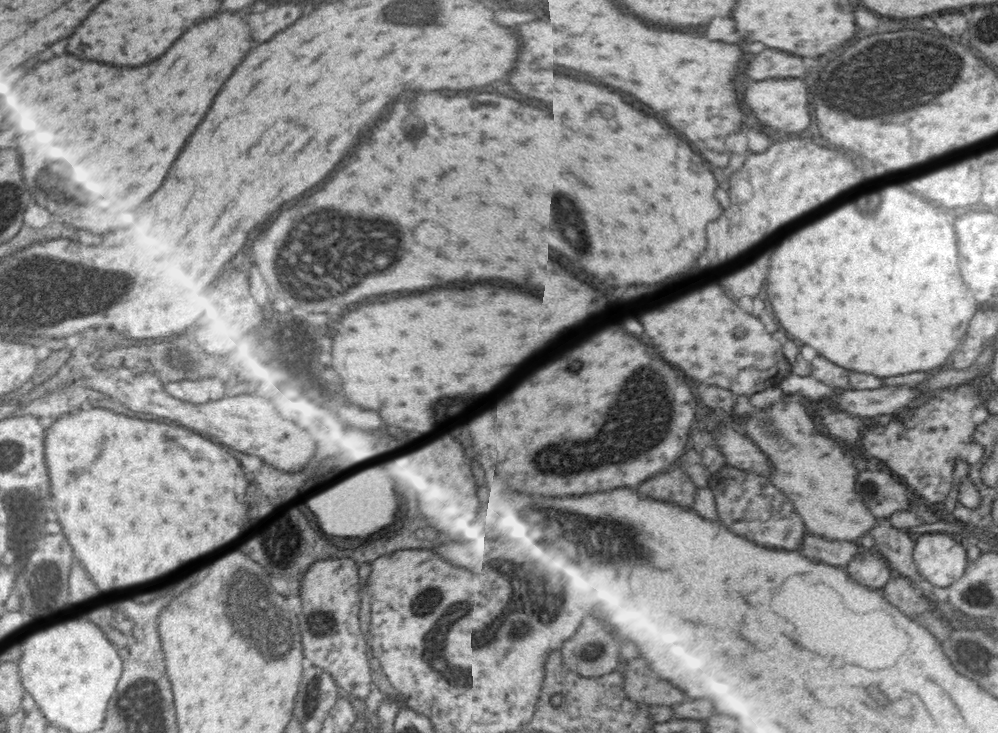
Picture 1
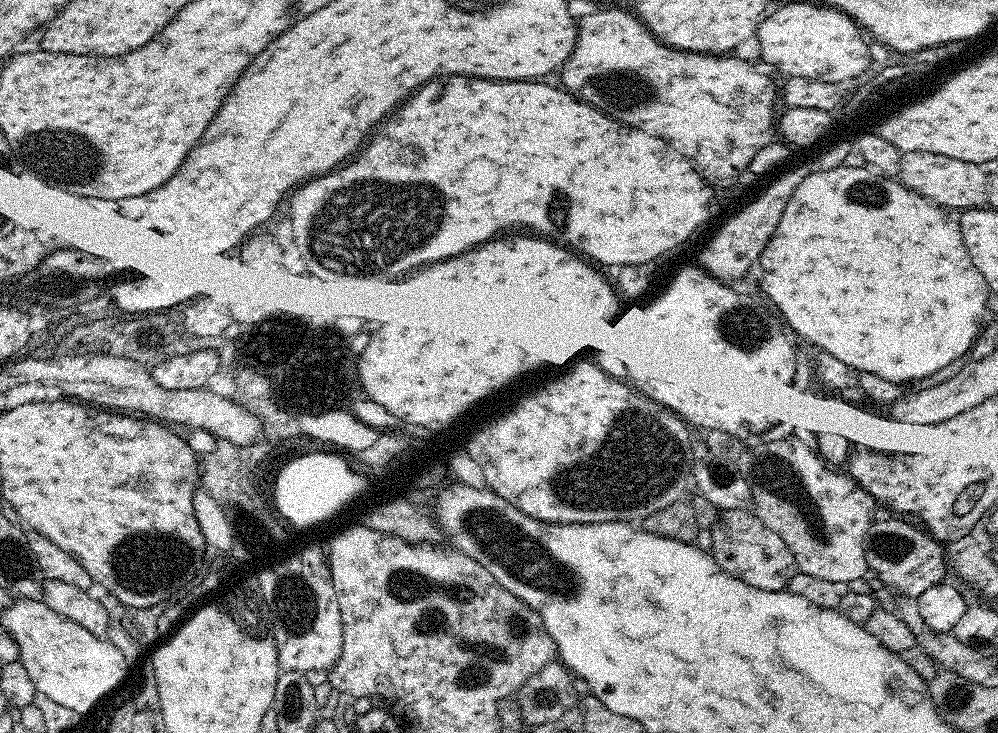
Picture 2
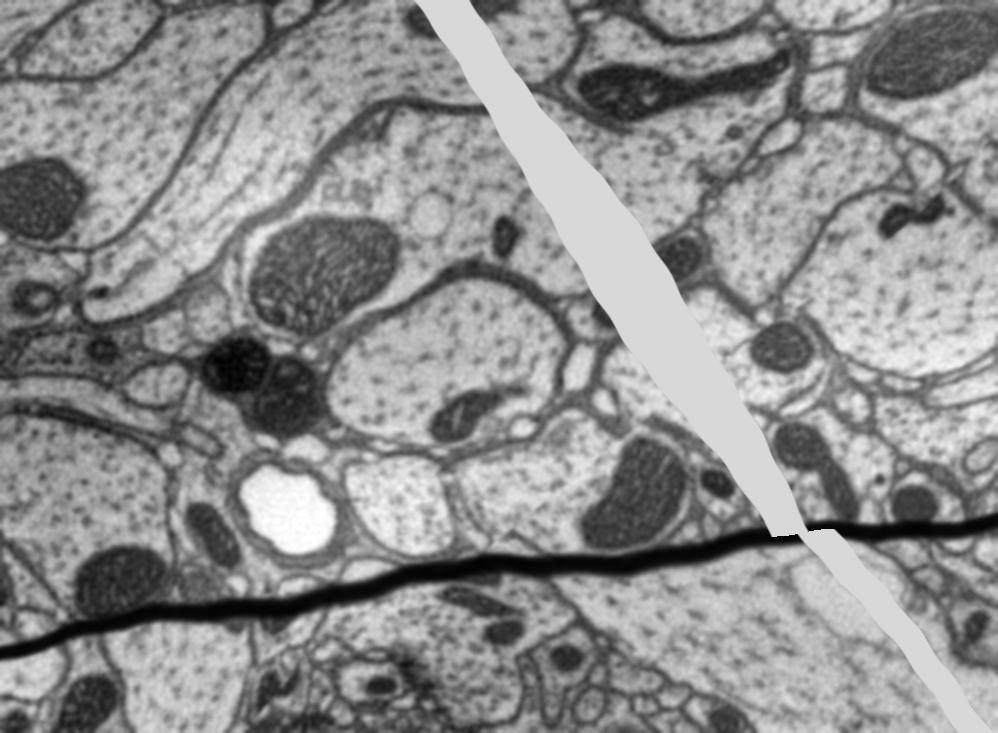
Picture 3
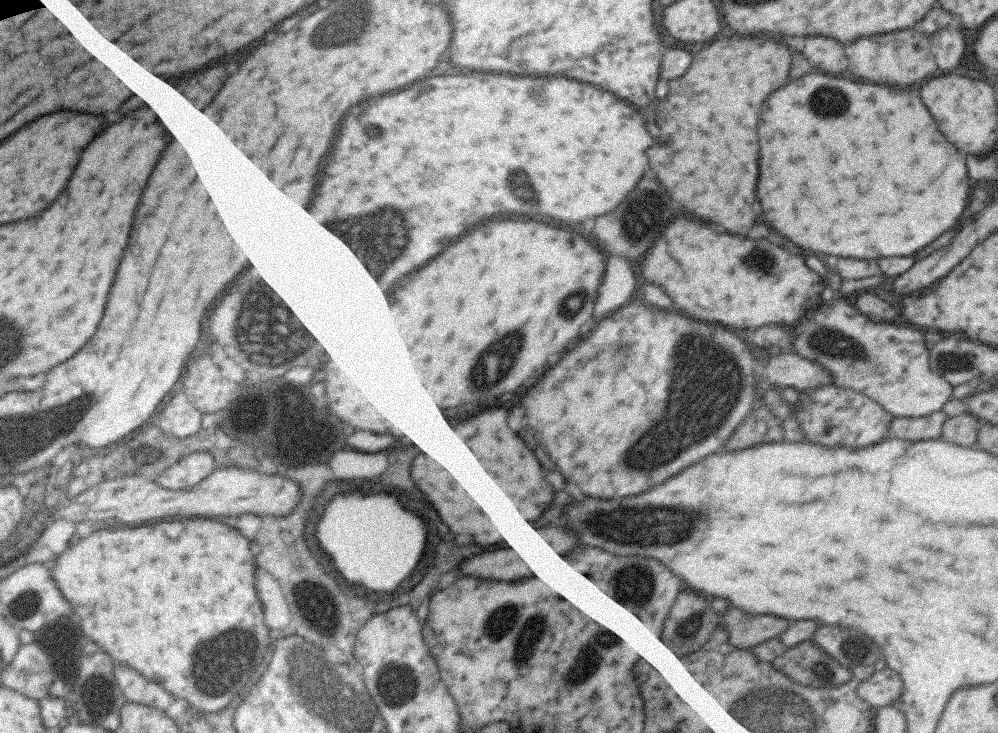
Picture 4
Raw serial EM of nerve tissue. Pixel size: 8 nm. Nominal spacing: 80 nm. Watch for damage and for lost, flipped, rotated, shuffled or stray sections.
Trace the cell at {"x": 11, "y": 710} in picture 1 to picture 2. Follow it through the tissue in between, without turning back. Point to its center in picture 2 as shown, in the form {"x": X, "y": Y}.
{"x": 16, "y": 684}

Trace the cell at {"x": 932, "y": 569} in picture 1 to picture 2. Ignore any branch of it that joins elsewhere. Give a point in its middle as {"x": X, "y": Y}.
{"x": 941, "y": 607}

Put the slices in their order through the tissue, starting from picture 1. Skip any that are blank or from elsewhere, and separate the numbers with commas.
1, 4, 2, 3

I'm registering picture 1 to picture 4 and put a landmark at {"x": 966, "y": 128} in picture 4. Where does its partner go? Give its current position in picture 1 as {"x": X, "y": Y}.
{"x": 981, "y": 269}

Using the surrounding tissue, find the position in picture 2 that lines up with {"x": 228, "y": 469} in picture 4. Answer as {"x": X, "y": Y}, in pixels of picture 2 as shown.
{"x": 221, "y": 388}

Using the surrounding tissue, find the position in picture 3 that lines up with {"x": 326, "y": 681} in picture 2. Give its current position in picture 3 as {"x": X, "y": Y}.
{"x": 329, "y": 642}

